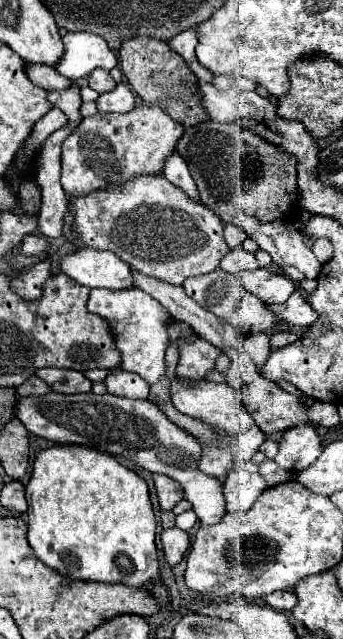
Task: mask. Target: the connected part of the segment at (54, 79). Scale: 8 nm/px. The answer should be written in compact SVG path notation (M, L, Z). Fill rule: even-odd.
M30 64L28 68L28 76L30 80L44 88L44 90L68 90L72 86L72 80L62 76L60 72L56 72L56 68L46 66L46 64Z

